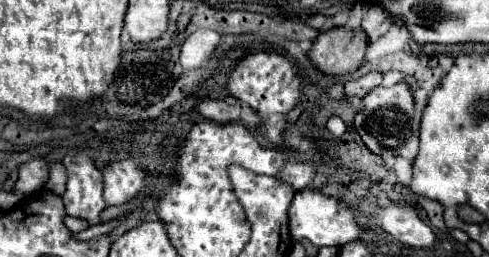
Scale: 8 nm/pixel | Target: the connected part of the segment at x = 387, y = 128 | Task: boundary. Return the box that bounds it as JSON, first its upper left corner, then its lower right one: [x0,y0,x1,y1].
[355,83,413,161]

